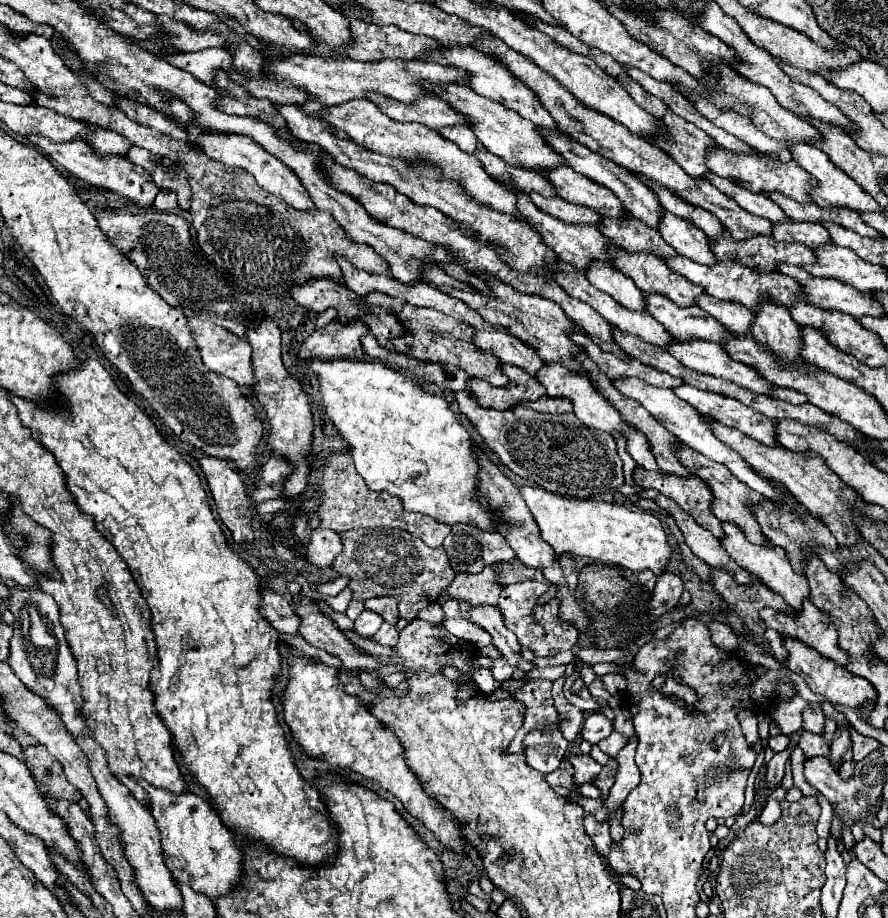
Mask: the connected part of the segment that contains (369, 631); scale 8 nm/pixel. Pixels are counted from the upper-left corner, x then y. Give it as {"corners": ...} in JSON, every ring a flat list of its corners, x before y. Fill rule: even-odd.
{"corners":[[363,610,359,614,359,618,355,620,355,632,359,636,373,636,379,626,383,624,383,618,377,614,377,612,371,612,371,610]]}

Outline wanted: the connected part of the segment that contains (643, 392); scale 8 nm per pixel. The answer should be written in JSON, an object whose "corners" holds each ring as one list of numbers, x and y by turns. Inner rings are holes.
{"corners":[[617,376,617,378,613,378,611,382,613,382,613,386,615,386,621,394,625,394,625,396,637,400,649,414,653,414,653,416,657,418,657,422,659,422,661,426,665,426,671,434,675,434,683,444,689,444,689,448,693,448,695,452,701,452,703,456,707,456,707,458,711,458,711,460,715,460,715,462,727,466,727,468,733,472,733,476,739,478,741,482,745,482,751,490,763,494,765,498,773,498,773,500,781,502,781,492,771,484,771,480,761,478,737,452,733,452,729,446,721,444,721,440,717,440,717,438,713,436,713,432,709,432,709,424,705,422,703,414,699,414,695,408,689,408,689,404,685,404,681,398,677,398,677,396,673,394,673,390,657,388,657,386,647,384,645,380,637,380,637,378,631,378,631,376]]}

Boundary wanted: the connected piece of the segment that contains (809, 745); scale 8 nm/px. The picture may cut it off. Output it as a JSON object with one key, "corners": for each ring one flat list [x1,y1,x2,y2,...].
{"corners":[[803,730,798,746,803,750,806,759,812,756,825,756,825,758,829,758,829,742,825,742,823,736,817,736,817,734,811,734,811,732]]}

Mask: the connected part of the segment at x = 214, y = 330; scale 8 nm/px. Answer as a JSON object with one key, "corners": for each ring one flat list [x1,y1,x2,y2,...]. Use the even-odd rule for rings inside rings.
{"corners":[[199,318,189,320,189,326,193,330,193,338,197,342,201,360,209,370,235,380,239,386,251,388,255,384,255,376,253,376,253,368,251,368,251,346,247,340,235,336,233,332,229,332,229,330,213,324,213,322,205,322]]}

